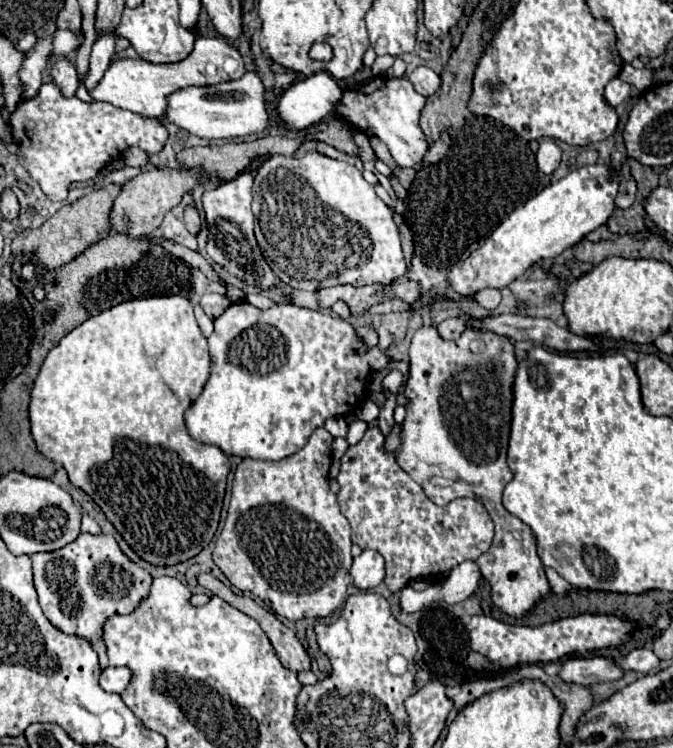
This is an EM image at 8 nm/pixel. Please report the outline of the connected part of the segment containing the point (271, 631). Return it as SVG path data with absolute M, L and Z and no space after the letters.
M200 573L198 583L202 587L210 589L220 599L224 599L226 603L230 603L232 607L236 607L238 611L256 619L258 625L262 627L262 631L268 635L270 643L274 645L284 667L288 667L290 671L296 671L296 673L298 671L310 671L308 651L296 639L294 631L290 631L286 625L282 625L274 613L270 613L268 609L264 609L262 605L258 605L254 599L250 599L246 595L236 595L230 587L226 587L222 581L218 581L216 577L212 577L208 573Z

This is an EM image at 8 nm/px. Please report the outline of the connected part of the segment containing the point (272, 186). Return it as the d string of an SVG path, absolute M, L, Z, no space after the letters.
M316 151L304 157L272 155L266 161L254 177L262 195L254 234L264 259L282 283L314 291L344 283L388 285L406 273L392 211L354 165Z

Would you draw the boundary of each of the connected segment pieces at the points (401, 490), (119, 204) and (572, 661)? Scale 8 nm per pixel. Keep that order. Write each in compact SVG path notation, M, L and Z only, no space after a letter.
M370 425L360 443L350 445L348 451L342 457L340 473L338 473L338 503L342 515L350 521L352 527L352 543L356 543L360 549L374 549L378 551L386 561L386 577L384 583L390 591L402 591L406 585L410 585L414 579L426 579L426 581L438 581L448 577L448 573L468 561L478 559L484 551L490 549L494 525L484 509L484 505L476 499L454 499L444 507L438 507L432 503L424 489L396 463L396 453L386 451L384 447L384 435L380 427Z
M150 167L134 179L122 185L120 195L116 197L110 211L110 225L116 233L126 233L134 239L154 237L162 223L162 217L182 201L182 195L192 191L204 175L198 169L158 169Z
M570 657L562 663L558 677L566 683L578 685L592 685L598 681L614 681L622 677L622 669L604 657Z

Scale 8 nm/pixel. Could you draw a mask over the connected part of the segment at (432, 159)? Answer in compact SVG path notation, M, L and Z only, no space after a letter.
M442 133L442 137L440 137L440 139L438 139L430 149L428 149L428 153L426 153L426 157L424 157L422 165L438 163L438 161L446 155L448 147L450 147L450 137L448 137L448 133Z

